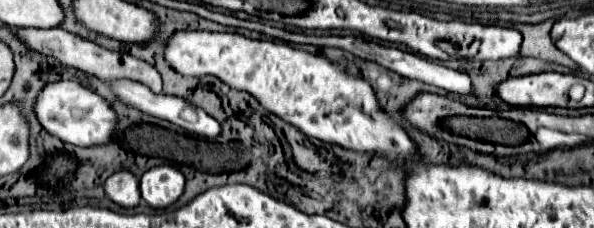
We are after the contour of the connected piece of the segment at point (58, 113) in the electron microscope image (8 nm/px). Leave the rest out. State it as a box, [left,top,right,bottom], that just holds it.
[33,80,117,146]

